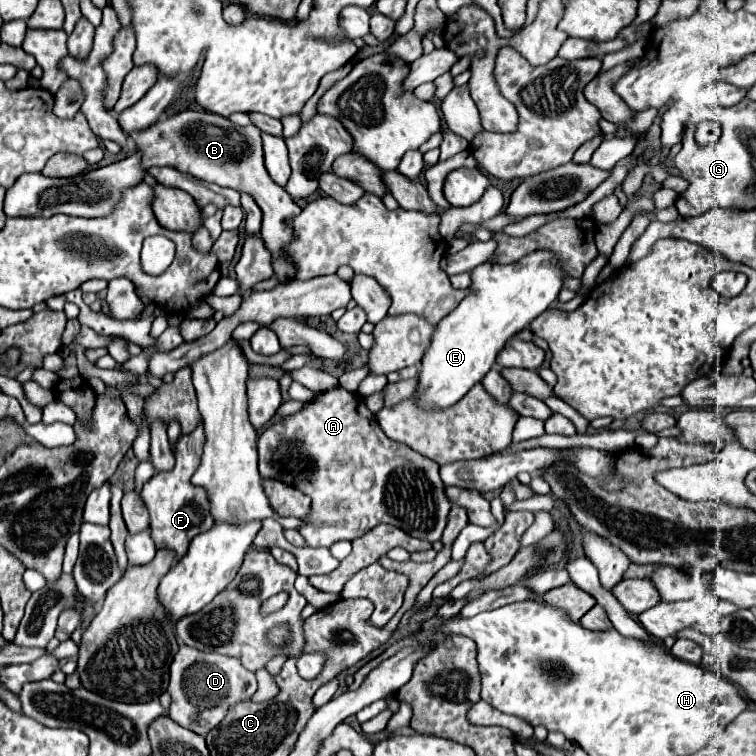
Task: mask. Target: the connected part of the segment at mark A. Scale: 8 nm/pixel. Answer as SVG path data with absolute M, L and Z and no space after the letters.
M342 387L318 395L304 411L270 425L258 439L258 455L262 477L284 479L312 497L312 513L306 517L306 525L298 529L308 547L330 547L340 539L352 541L380 523L400 527L412 537L428 537L428 541L434 543L446 527L450 501L444 495L438 465L432 459L418 455L408 445L388 439L368 411L364 399Z

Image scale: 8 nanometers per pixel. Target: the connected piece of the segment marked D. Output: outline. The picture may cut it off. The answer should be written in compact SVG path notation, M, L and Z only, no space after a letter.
M180 645L176 657L172 659L168 693L172 697L170 717L178 725L206 737L208 731L214 729L226 717L232 705L246 701L256 693L256 675L244 669L240 659L236 657L204 653L188 645Z

